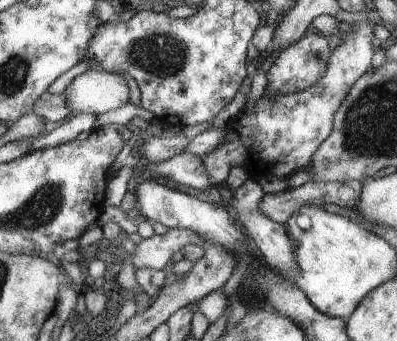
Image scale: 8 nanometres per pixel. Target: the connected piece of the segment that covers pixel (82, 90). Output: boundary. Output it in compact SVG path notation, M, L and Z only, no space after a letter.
M91 68L77 75L64 92L72 114L91 113L96 117L129 102L125 77Z

